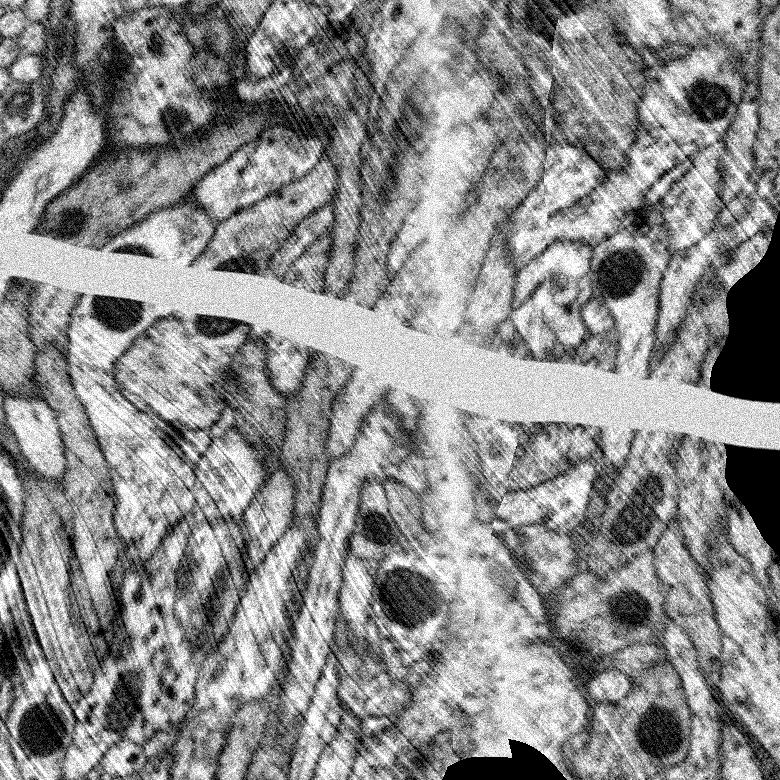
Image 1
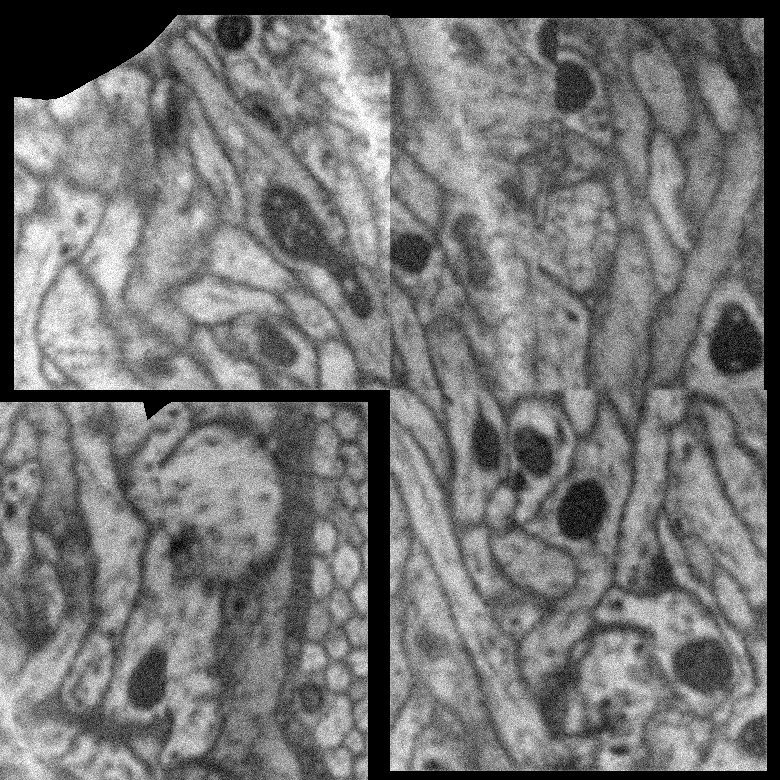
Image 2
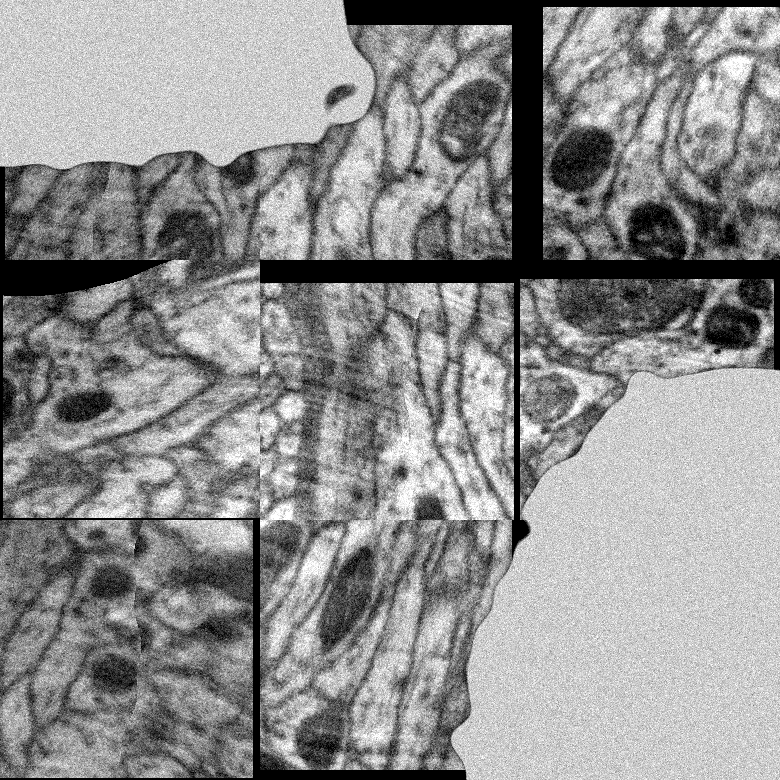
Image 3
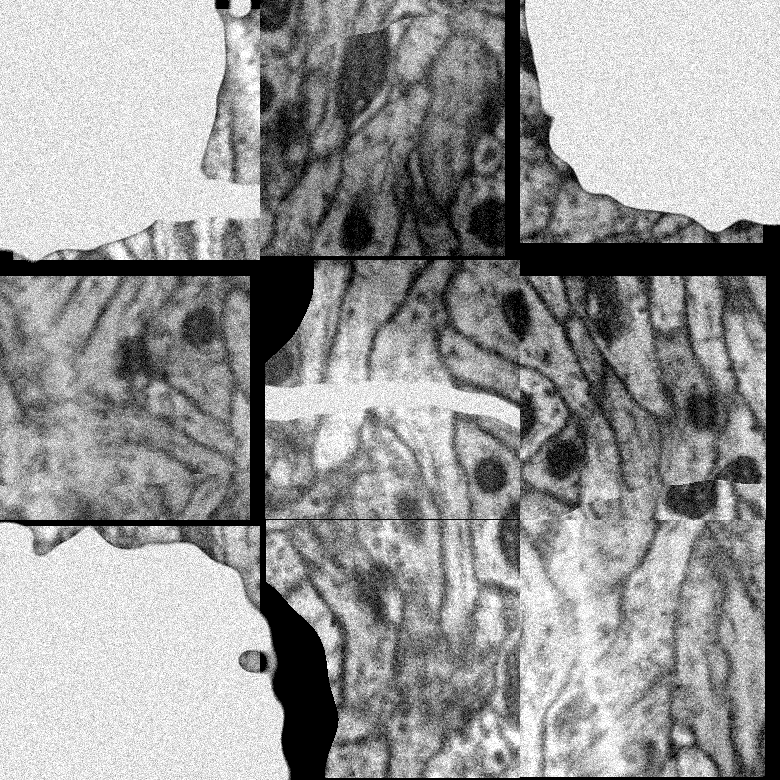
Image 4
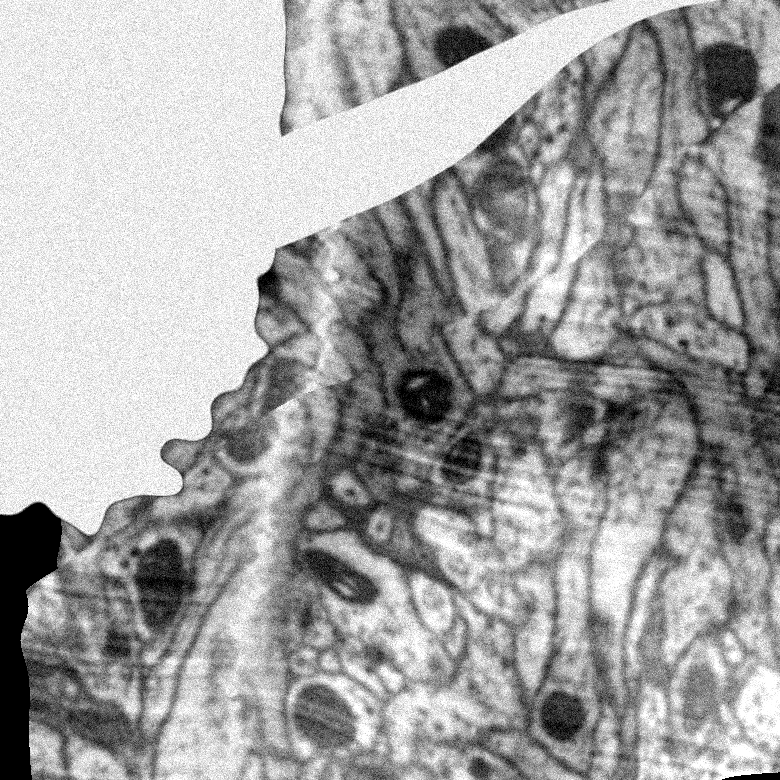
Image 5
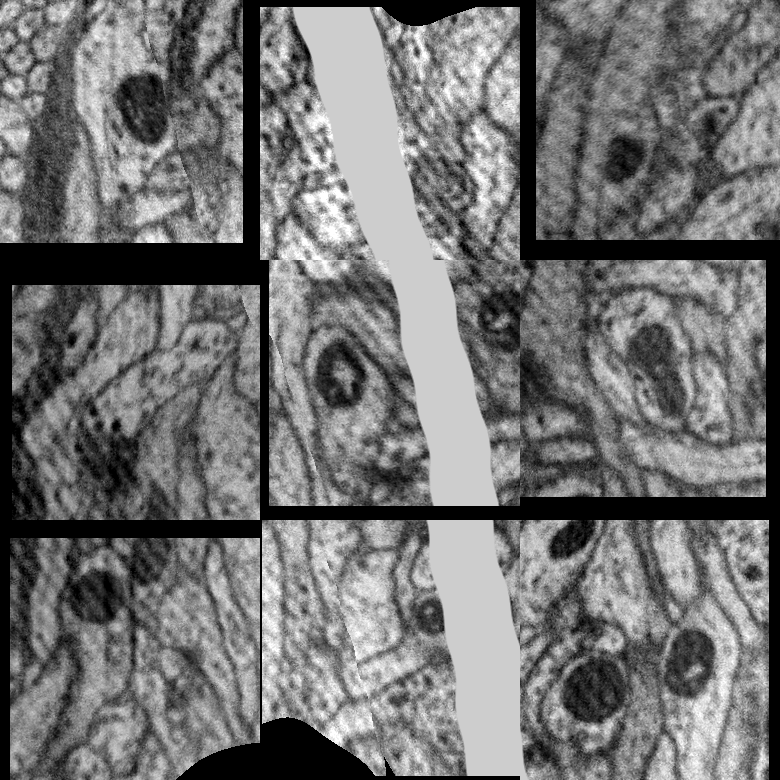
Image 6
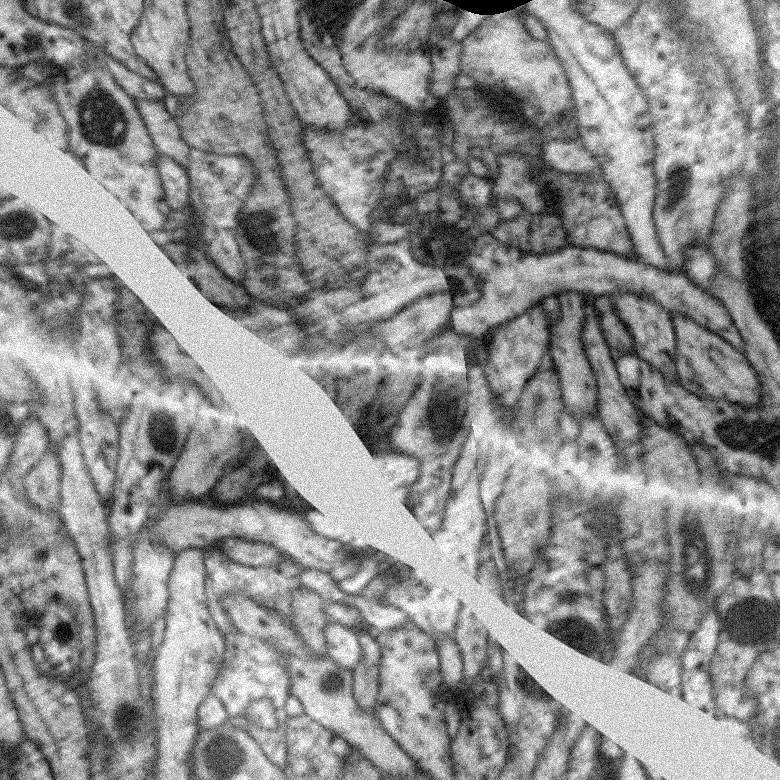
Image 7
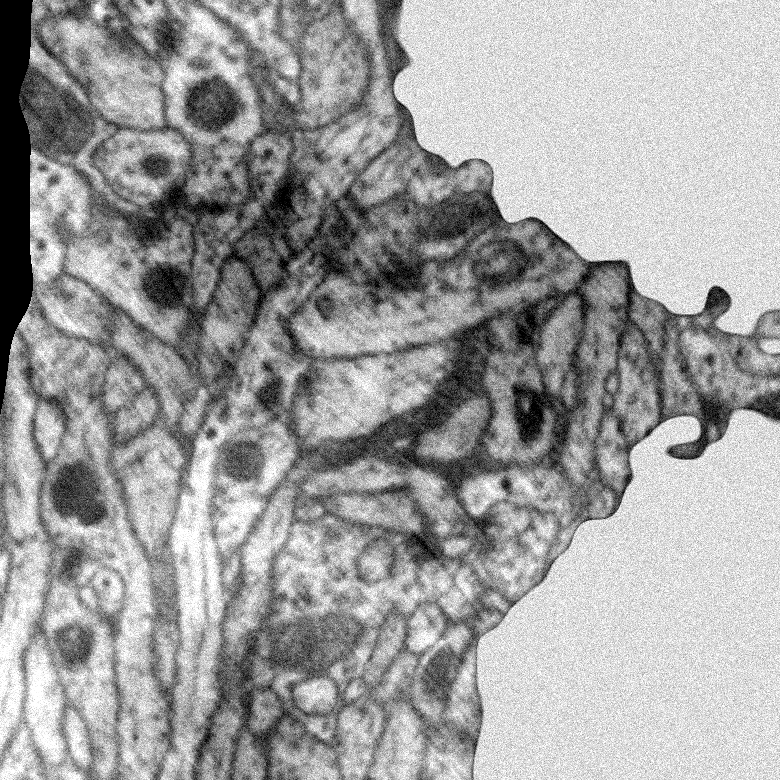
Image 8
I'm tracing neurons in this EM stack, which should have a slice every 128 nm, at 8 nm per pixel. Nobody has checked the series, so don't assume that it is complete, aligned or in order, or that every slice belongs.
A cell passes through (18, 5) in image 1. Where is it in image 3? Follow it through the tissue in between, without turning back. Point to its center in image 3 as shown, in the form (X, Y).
(264, 425)

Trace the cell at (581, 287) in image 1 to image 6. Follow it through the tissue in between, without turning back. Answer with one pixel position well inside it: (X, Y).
(639, 323)

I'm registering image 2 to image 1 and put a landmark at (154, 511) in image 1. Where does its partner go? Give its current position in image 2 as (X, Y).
(560, 278)

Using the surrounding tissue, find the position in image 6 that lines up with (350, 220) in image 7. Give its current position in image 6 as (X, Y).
(507, 187)

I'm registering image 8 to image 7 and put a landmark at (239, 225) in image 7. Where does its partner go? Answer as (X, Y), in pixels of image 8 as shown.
(322, 212)

